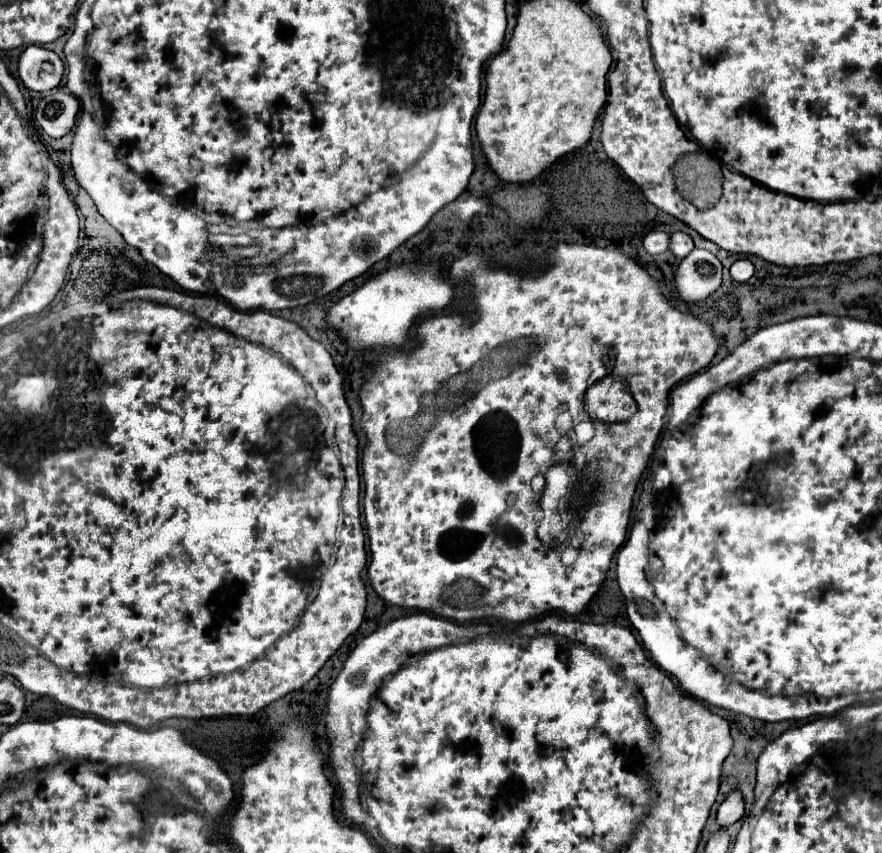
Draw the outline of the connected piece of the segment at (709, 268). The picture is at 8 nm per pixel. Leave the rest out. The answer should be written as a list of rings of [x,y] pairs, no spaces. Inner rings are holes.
[[[694,250],[684,258],[674,276],[678,296],[688,302],[704,302],[722,284],[722,262],[708,250]]]

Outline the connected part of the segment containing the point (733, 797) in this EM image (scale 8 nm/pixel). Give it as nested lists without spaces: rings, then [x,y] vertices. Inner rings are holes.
[[[732,792],[718,808],[718,816],[716,822],[720,824],[720,828],[728,828],[734,822],[738,822],[744,816],[744,798],[740,792]]]

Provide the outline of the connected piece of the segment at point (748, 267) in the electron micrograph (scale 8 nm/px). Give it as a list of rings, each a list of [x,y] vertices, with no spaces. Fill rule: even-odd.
[[[736,260],[730,268],[730,276],[736,282],[748,282],[752,274],[754,274],[754,266],[752,266],[750,260]]]

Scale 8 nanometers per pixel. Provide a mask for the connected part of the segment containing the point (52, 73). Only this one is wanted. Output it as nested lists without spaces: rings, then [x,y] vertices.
[[[28,46],[18,60],[18,76],[28,90],[44,92],[60,84],[64,62],[52,50],[42,46]]]

